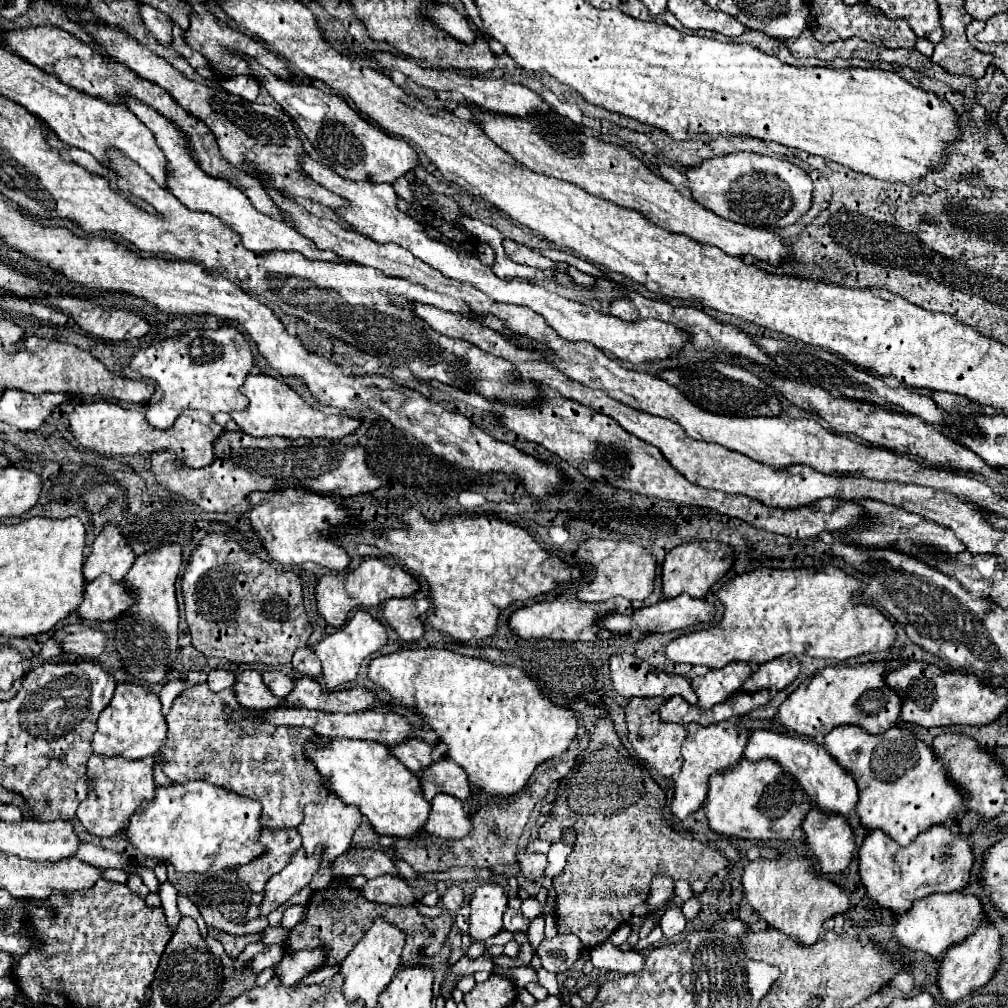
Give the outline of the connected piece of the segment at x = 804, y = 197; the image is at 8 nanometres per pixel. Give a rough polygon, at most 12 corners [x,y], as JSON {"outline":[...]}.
{"outline":[[738,152],[686,172],[692,200],[752,228],[796,224],[810,176]]}

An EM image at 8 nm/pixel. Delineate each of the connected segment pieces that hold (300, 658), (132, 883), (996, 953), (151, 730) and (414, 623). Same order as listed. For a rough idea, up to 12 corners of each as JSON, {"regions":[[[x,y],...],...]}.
{"regions":[[[308,646],[300,648],[292,658],[298,674],[320,676],[318,656]],[[128,874],[126,886],[140,898],[148,896],[148,888],[136,874]],[[990,924],[944,954],[938,986],[958,1002],[986,986],[1002,962]],[[116,686],[92,750],[146,758],[166,742],[160,698]],[[424,596],[392,598],[382,604],[384,622],[402,640],[424,634]]]}

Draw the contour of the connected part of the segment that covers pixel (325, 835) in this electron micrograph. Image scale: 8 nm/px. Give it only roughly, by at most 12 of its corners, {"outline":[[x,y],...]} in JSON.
{"outline":[[336,794],[308,804],[298,826],[306,852],[322,860],[350,848],[362,814]]}

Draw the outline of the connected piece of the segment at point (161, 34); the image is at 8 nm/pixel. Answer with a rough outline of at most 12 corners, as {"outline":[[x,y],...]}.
{"outline":[[142,6],[146,30],[162,46],[172,44],[172,20],[152,6]]}

